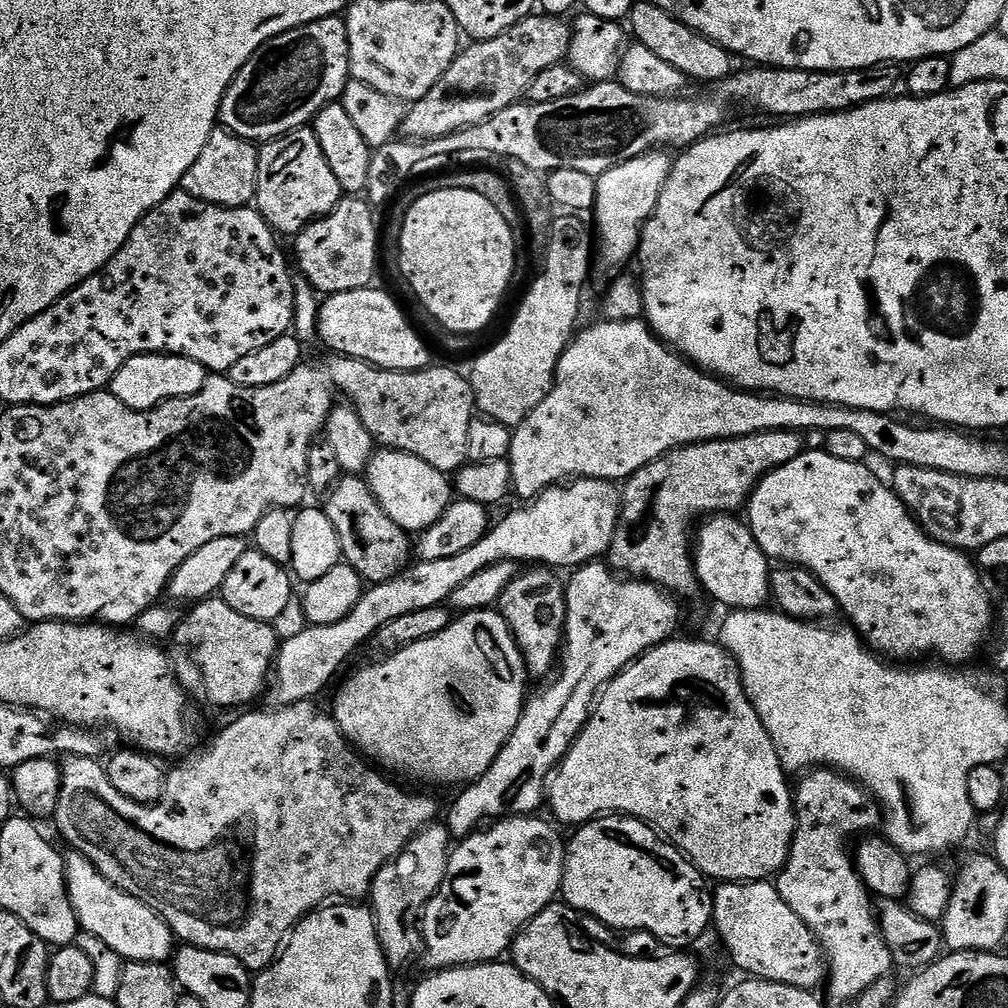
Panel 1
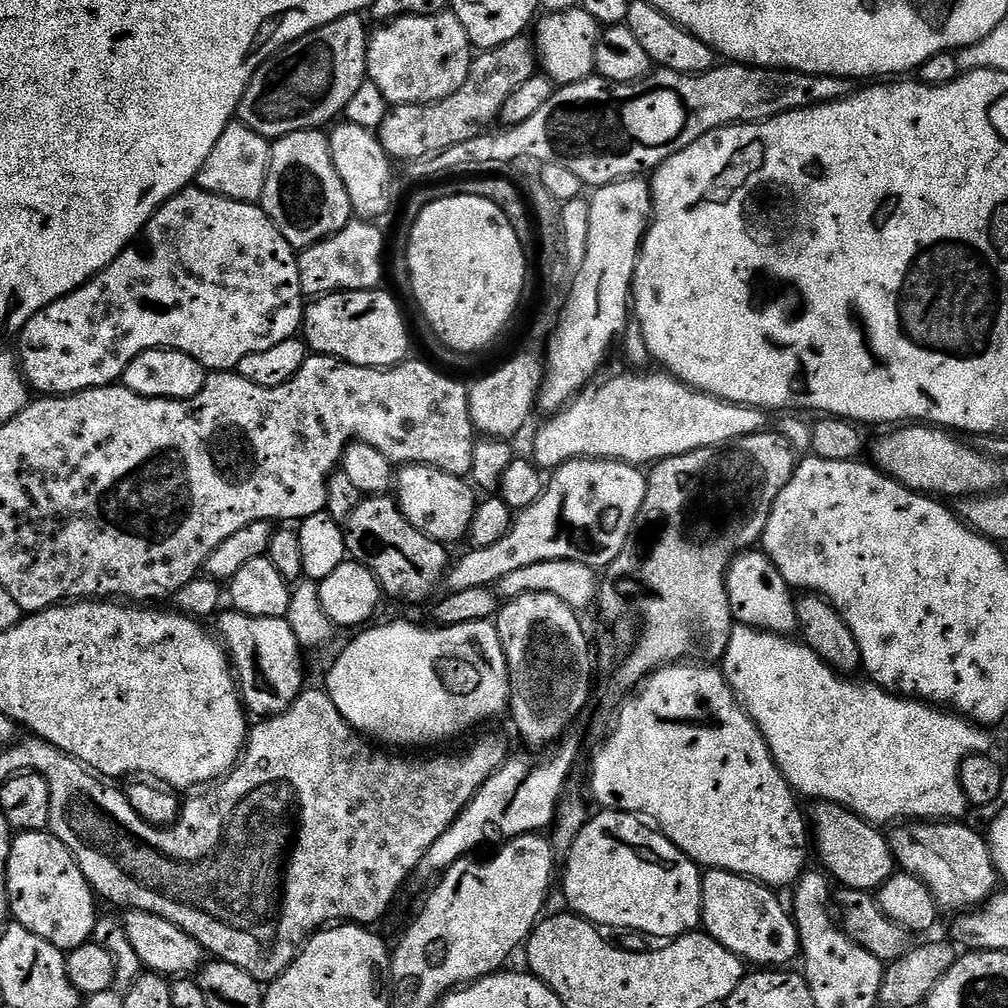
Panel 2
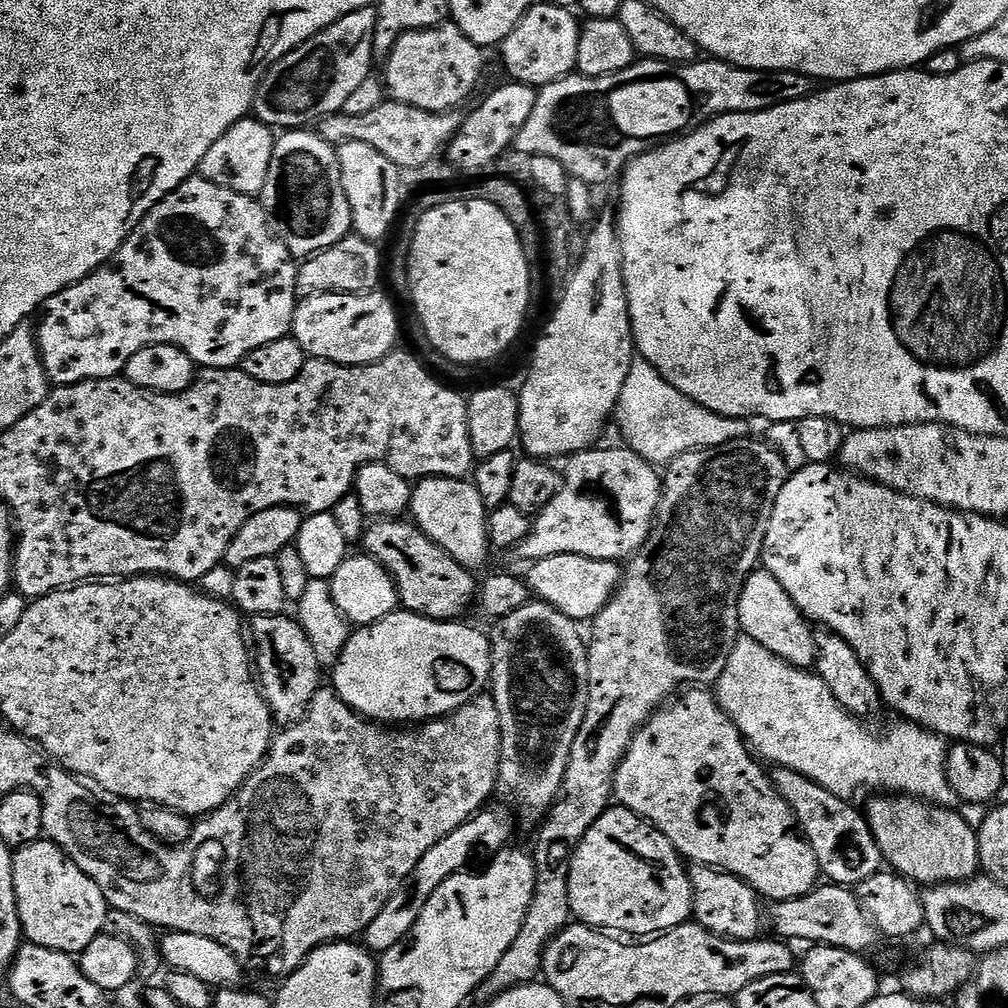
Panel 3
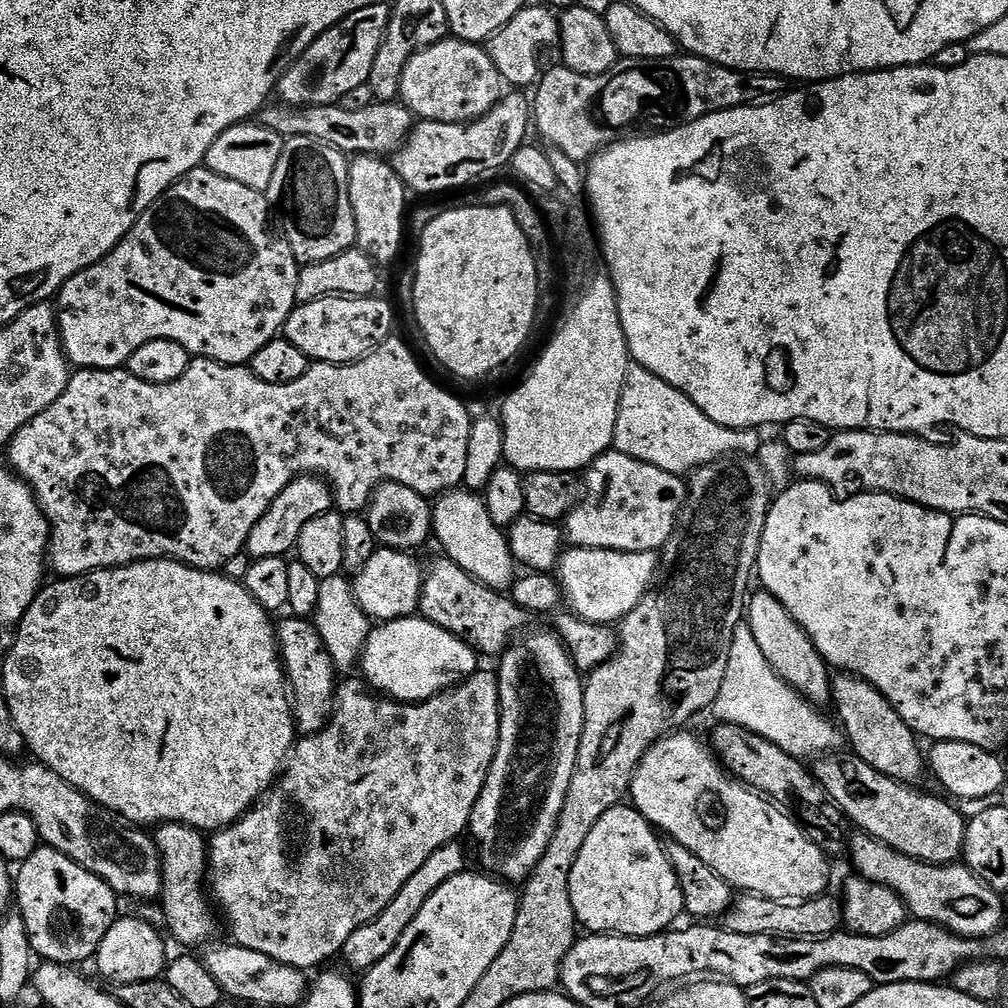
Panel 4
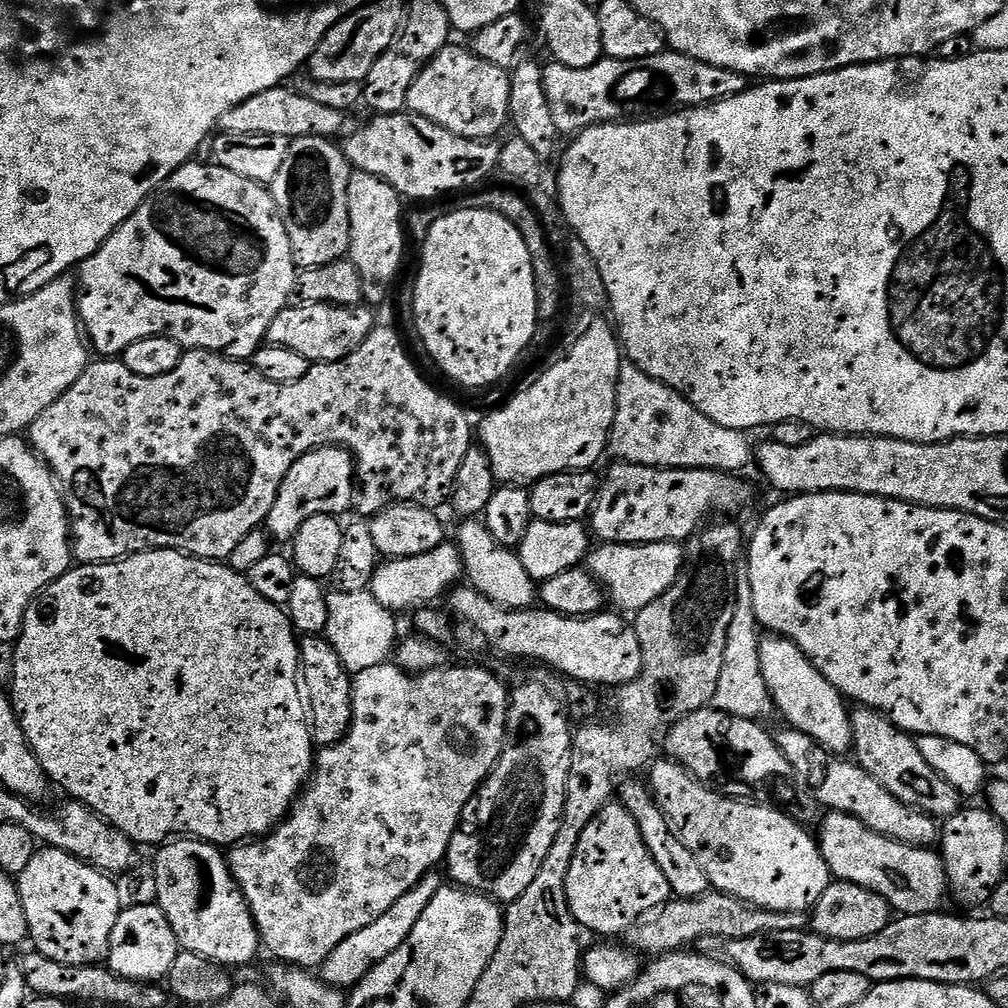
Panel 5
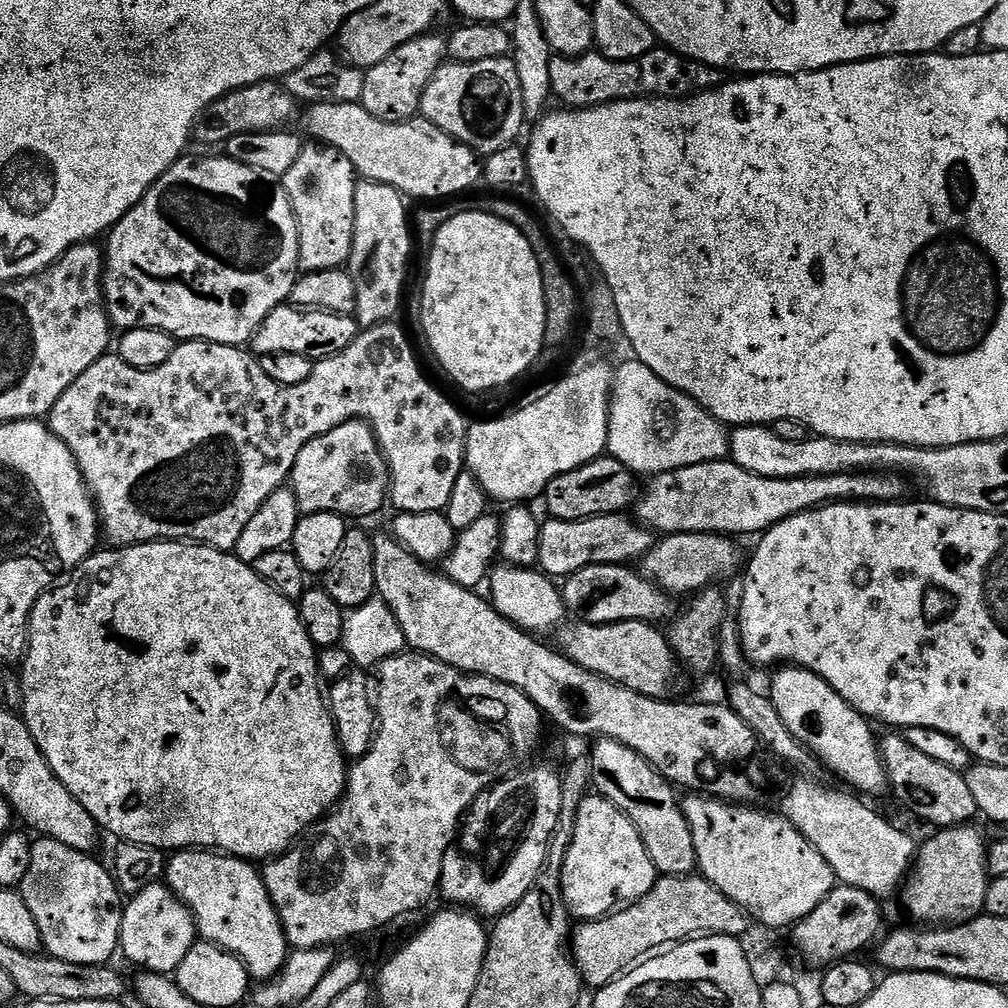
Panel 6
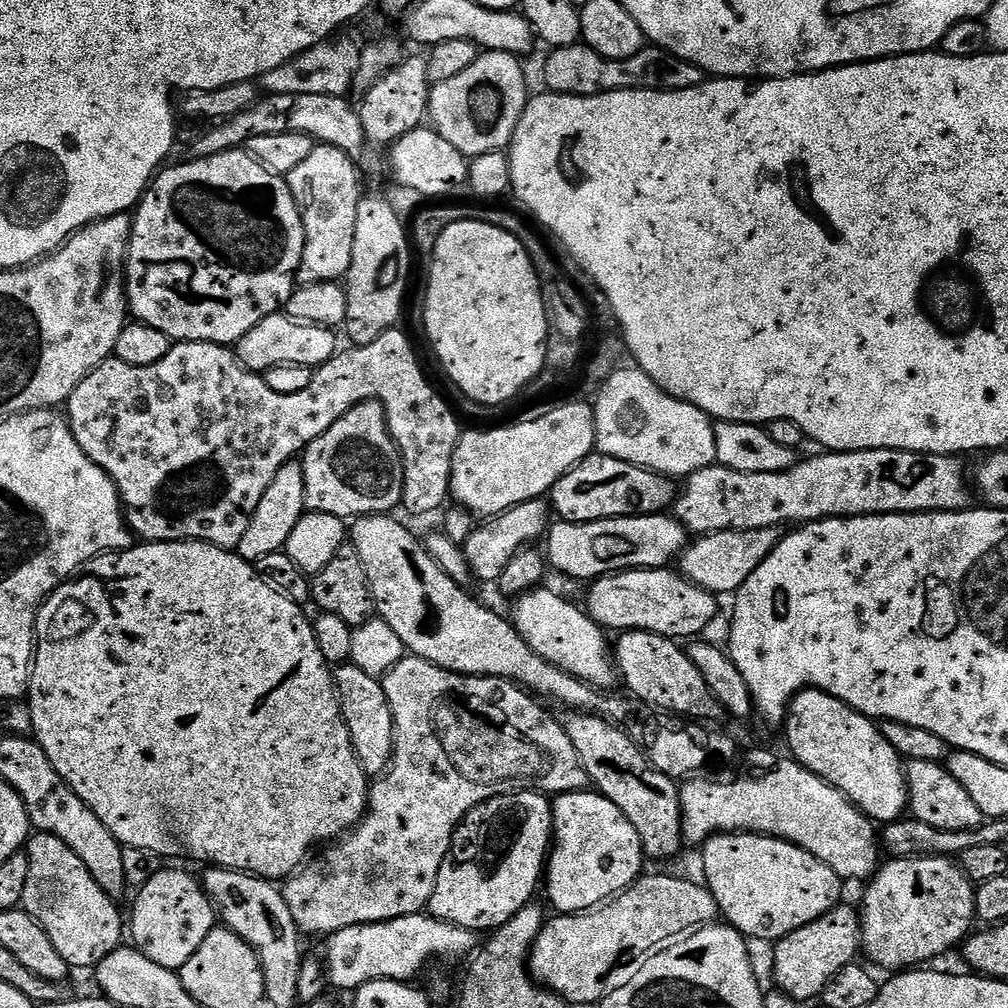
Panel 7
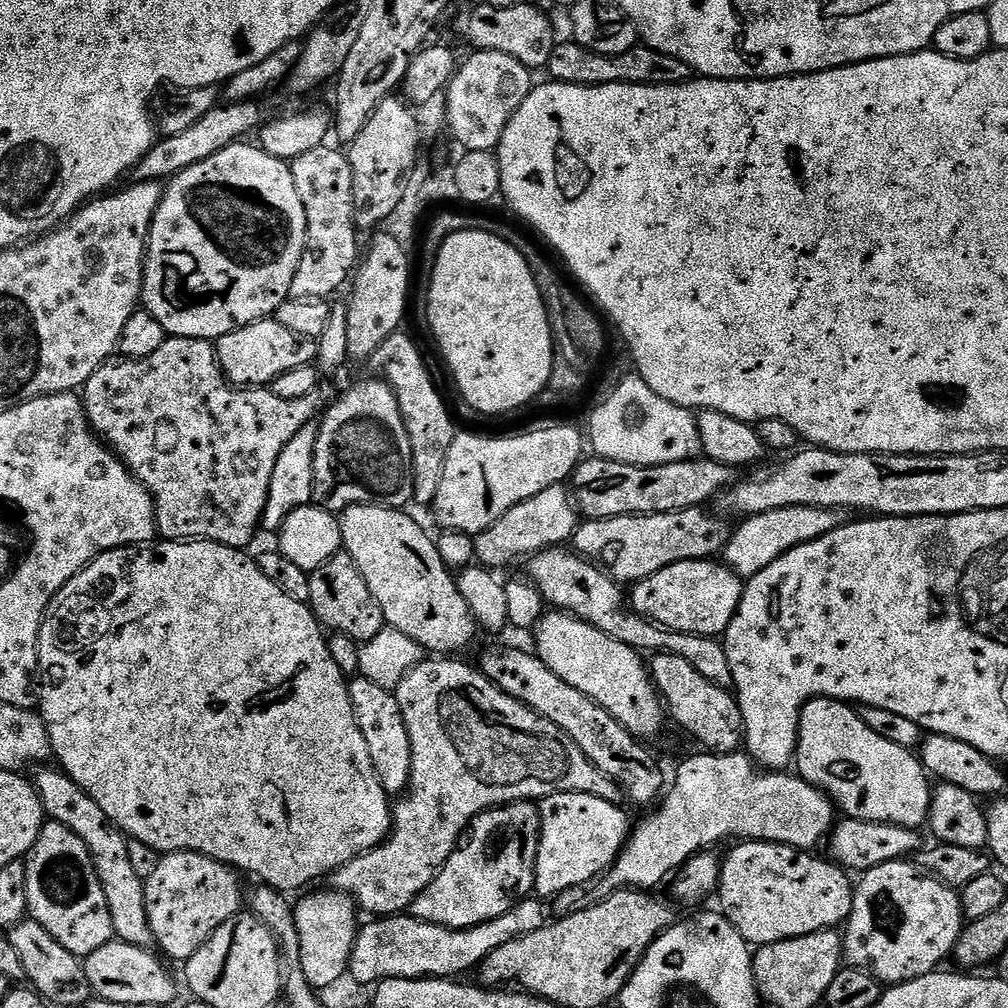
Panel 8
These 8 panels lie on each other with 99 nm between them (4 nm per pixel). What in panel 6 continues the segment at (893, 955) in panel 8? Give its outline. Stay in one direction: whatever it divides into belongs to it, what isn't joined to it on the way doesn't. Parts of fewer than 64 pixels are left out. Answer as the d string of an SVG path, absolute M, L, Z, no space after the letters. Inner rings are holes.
M976 826L942 828L919 845L910 875L903 885L904 908L913 916L913 921L924 926L951 926L977 920L984 912L986 890L988 889L988 844Z

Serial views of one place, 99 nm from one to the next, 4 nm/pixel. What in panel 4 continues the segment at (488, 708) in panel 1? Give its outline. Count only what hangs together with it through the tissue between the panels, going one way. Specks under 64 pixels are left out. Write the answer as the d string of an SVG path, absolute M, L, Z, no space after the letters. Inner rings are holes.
M419 615L404 616L401 620L390 620L373 627L359 655L358 668L364 671L362 680L373 693L389 700L399 700L401 704L421 704L440 692L457 688L478 671L478 654L466 642L454 634L434 626L434 622L425 620Z

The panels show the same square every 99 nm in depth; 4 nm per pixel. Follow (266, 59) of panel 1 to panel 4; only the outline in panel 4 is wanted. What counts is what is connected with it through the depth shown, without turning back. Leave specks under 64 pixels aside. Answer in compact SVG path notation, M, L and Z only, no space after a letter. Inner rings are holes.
M377 2L374 6L362 6L362 10L354 10L354 14L342 18L342 22L323 32L294 63L288 65L288 69L280 76L279 99L289 108L339 104L341 98L350 94L350 90L358 90L358 86L368 83L370 66L374 66L374 57L378 54L378 46L382 46L382 38L391 17L391 7L387 3L384 5L384 2Z

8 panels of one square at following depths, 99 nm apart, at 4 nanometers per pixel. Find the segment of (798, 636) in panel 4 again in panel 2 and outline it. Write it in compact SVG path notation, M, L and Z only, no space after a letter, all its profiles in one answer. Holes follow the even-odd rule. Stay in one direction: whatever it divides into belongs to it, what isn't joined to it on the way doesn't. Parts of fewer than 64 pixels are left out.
M749 550L734 557L726 576L726 590L730 598L732 619L736 624L761 628L764 632L777 632L787 637L797 631L793 589L789 588L778 566L774 566L772 559L764 555L763 551Z

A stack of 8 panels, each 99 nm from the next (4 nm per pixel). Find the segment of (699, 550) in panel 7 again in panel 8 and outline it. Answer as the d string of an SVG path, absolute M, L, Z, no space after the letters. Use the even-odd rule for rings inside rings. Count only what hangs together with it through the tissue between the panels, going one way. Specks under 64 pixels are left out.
M782 506L782 510L770 510L757 516L741 519L739 521L740 525L735 525L732 537L729 538L728 545L724 548L722 553L723 563L727 564L729 568L733 568L742 578L750 578L754 574L766 570L766 566L770 566L770 562L782 558L782 554L794 550L794 546L802 546L806 542L814 542L818 538L830 534L834 529L839 528L842 523L842 517L840 516L841 513L835 508Z

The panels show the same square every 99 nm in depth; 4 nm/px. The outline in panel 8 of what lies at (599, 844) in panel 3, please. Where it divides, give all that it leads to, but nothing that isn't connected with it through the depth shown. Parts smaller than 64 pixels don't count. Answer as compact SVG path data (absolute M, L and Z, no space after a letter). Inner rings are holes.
M559 792L545 796L538 804L540 810L540 841L536 855L536 883L534 892L540 898L554 898L571 888L582 888L604 875L618 854L624 849L630 835L628 816L619 803L611 804L606 798L594 798L594 794Z

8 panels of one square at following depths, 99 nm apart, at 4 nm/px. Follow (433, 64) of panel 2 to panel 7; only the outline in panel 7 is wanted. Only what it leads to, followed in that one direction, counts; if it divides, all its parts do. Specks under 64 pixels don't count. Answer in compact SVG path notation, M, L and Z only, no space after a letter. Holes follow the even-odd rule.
M484 52L477 55L474 66L462 70L462 74L431 85L428 116L436 131L454 150L471 158L491 152L503 153L511 145L514 130L530 99L528 80L520 64L523 64L521 57Z

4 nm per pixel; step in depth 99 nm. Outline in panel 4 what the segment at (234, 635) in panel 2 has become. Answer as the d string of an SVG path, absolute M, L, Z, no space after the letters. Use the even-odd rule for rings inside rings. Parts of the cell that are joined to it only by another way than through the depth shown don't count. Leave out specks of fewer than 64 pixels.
M287 618L276 628L279 659L290 689L292 718L300 736L321 732L332 715L332 705L338 687L338 671L332 664L313 621L308 618Z

